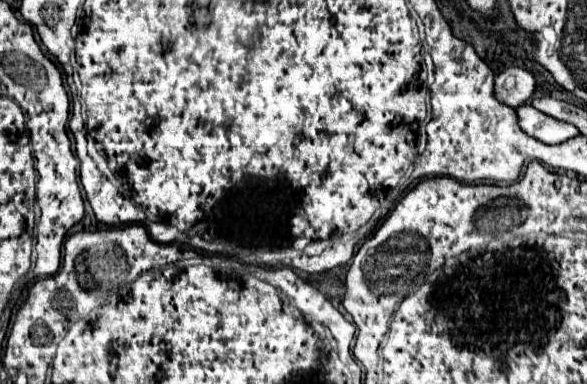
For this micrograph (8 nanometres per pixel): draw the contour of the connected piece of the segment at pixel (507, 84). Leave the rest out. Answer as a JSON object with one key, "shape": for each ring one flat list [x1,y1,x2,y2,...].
{"shape":[[507,67,495,75,495,97,513,109,531,99,533,87,533,75,521,67]]}

